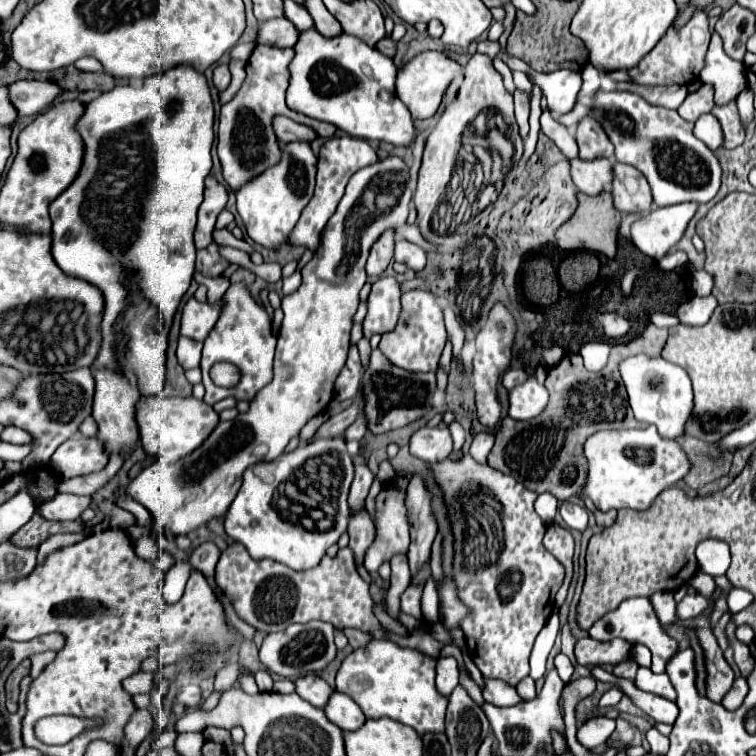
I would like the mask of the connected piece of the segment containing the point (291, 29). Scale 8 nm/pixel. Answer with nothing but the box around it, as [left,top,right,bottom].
[258,18,300,48]

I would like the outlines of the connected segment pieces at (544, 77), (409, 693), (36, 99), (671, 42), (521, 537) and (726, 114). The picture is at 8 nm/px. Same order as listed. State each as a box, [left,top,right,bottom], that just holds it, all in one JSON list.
[[522,60,582,114],[336,634,448,734],[8,80,62,116],[630,12,708,84],[432,454,564,686],[712,102,744,148]]

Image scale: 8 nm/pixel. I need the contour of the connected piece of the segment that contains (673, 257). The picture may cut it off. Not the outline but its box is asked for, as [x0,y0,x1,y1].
[658,250,688,270]

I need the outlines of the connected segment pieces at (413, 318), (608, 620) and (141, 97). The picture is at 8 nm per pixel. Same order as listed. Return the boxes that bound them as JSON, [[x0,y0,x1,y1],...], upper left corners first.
[[380,290,446,372],[588,598,678,674],[50,66,214,396]]

